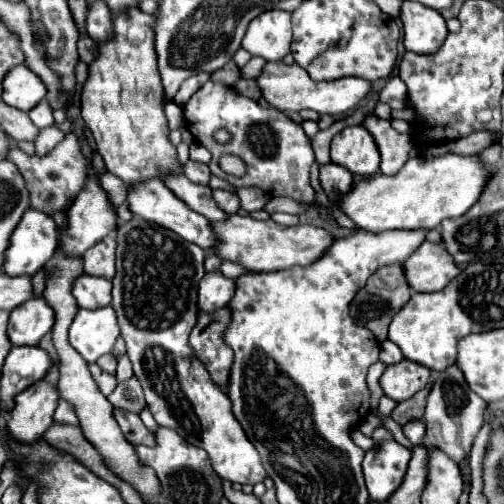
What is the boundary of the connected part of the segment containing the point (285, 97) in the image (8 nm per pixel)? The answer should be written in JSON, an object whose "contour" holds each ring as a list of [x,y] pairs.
{"contour":[[[267,62],[261,70],[261,74],[255,78],[261,96],[267,104],[271,104],[277,110],[291,110],[291,112],[301,112],[303,108],[311,108],[319,114],[341,114],[347,112],[349,108],[355,108],[361,98],[369,92],[369,82],[363,78],[337,78],[331,82],[315,82],[309,78],[309,74],[299,66],[291,64],[287,66],[285,62]]]}

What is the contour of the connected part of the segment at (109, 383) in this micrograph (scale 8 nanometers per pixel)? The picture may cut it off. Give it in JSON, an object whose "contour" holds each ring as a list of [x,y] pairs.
{"contour":[[[91,364],[91,366],[89,366],[89,370],[91,370],[93,380],[97,382],[97,386],[99,386],[101,394],[103,394],[103,396],[109,396],[109,394],[115,390],[115,386],[117,386],[115,376],[111,376],[111,374],[103,372],[103,370],[101,370],[97,364]]]}

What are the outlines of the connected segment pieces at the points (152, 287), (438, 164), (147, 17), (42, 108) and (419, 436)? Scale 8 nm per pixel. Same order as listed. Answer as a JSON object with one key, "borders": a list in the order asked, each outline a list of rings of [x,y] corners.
{"borders":[[[[131,218],[117,228],[117,262],[113,276],[113,308],[117,312],[117,320],[121,326],[121,336],[127,346],[127,356],[133,364],[133,372],[141,382],[149,412],[157,420],[159,426],[175,430],[189,444],[203,448],[213,462],[217,476],[223,480],[239,482],[239,484],[257,484],[267,476],[259,452],[247,440],[241,424],[231,416],[231,400],[227,394],[211,380],[203,362],[193,354],[189,346],[189,334],[197,324],[199,308],[195,300],[195,288],[205,274],[203,268],[205,252],[191,244],[183,242],[175,232],[161,228],[159,224],[147,222],[143,218]]],[[[445,154],[445,156],[415,156],[405,162],[405,166],[393,174],[377,174],[367,180],[361,180],[351,188],[351,192],[345,192],[335,206],[347,214],[361,230],[365,232],[385,232],[385,230],[433,230],[437,228],[445,218],[459,218],[463,212],[467,212],[475,200],[479,198],[479,192],[483,192],[483,184],[487,182],[487,176],[491,172],[479,162],[477,156],[457,156],[457,154]]],[[[139,8],[113,14],[113,36],[105,42],[95,42],[97,52],[81,88],[81,116],[95,138],[97,152],[103,156],[107,170],[125,184],[159,178],[163,168],[181,168],[175,146],[167,138],[163,86],[151,36],[153,20],[151,14],[143,14]]],[[[47,100],[39,102],[35,108],[29,110],[29,118],[37,128],[47,128],[53,124],[53,114],[51,108],[47,108]]],[[[413,418],[403,426],[403,432],[411,440],[411,444],[421,444],[425,436],[425,422],[419,418]]]]}

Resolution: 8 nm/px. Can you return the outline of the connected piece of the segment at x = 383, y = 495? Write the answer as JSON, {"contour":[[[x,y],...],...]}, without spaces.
{"contour":[[[383,440],[365,452],[363,474],[371,500],[385,502],[399,488],[409,460],[411,450],[395,440]]]}

